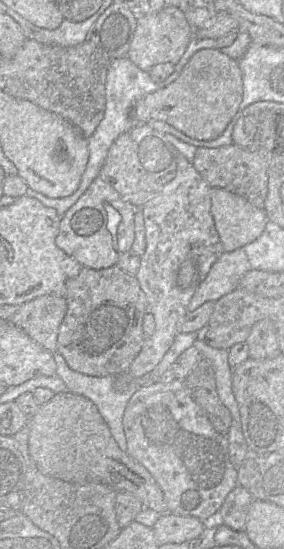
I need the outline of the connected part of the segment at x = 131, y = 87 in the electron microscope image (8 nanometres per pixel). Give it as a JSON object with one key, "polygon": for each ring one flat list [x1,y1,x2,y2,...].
{"polygon":[[192,37,186,52,175,65,174,72,163,82,156,83,152,80,150,73,143,71,136,66,128,56,114,60,110,63,106,77,106,108,105,114,96,128,95,132,88,138,89,158,85,172,81,178,78,188,69,196,64,198,49,198,41,193,38,193,30,188,26,192,26,196,37,199,46,207,51,207,56,210,60,217,65,215,68,209,78,200,78,198,88,189,96,177,99,176,101,167,106,159,107,153,113,142,124,132,132,129,139,124,132,118,131,110,135,103,143,96,162,89,174,82,181,74,185,65,190,61,195,53,203,49,211,49,216,47,216,39,198,39]]}

